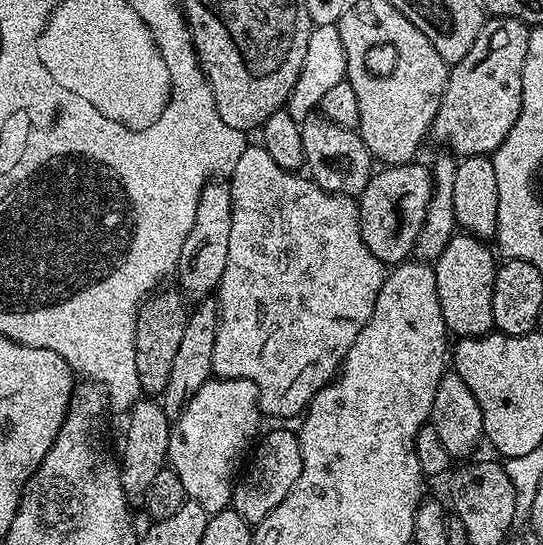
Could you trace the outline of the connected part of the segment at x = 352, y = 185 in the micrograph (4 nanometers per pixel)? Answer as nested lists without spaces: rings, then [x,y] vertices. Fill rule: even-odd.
[[[312,114],[300,123],[301,146],[305,146],[303,163],[310,179],[326,192],[357,198],[373,175],[373,157],[355,128],[343,128],[326,120],[321,114]]]

